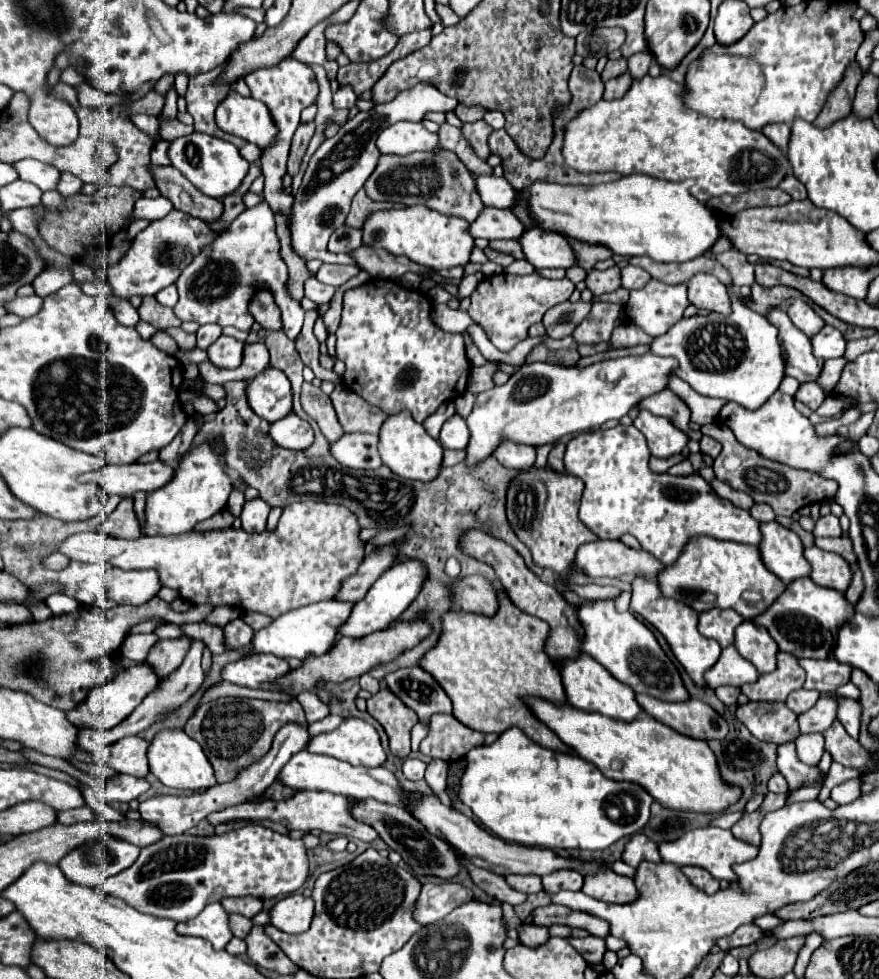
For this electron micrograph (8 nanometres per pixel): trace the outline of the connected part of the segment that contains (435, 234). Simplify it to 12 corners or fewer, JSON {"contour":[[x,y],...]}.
{"contour":[[428,207],[378,211],[364,245],[440,271],[470,263],[470,223]]}

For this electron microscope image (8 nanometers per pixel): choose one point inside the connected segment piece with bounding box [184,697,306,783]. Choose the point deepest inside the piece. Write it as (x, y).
(234, 732)

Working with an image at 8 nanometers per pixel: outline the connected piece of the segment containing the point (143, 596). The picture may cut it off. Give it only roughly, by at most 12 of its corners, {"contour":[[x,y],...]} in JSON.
{"contour":[[112,567],[108,597],[118,605],[152,601],[162,583],[158,571]]}

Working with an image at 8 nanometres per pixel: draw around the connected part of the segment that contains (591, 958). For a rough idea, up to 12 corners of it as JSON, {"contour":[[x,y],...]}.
{"contour":[[600,937],[568,939],[588,963],[600,963],[606,943]]}

